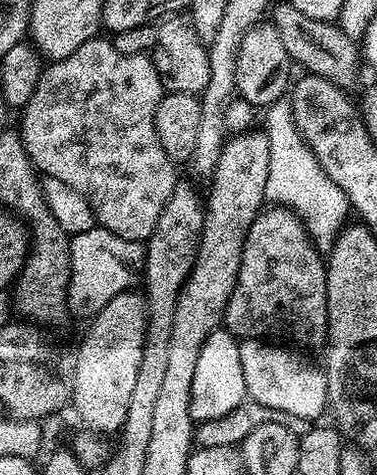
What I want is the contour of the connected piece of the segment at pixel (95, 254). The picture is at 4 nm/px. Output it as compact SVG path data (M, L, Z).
M95 226L91 232L86 233L81 238L71 239L70 242L70 285L66 288L66 302L71 309L78 308L78 312L85 318L92 318L100 310L104 310L104 306L108 306L108 302L112 302L112 298L116 298L116 294L127 291L131 287L130 284L134 279L139 279L140 273L143 271L146 262L146 254L143 245L137 240L129 240L128 238L120 238L116 234L112 234L107 228Z

